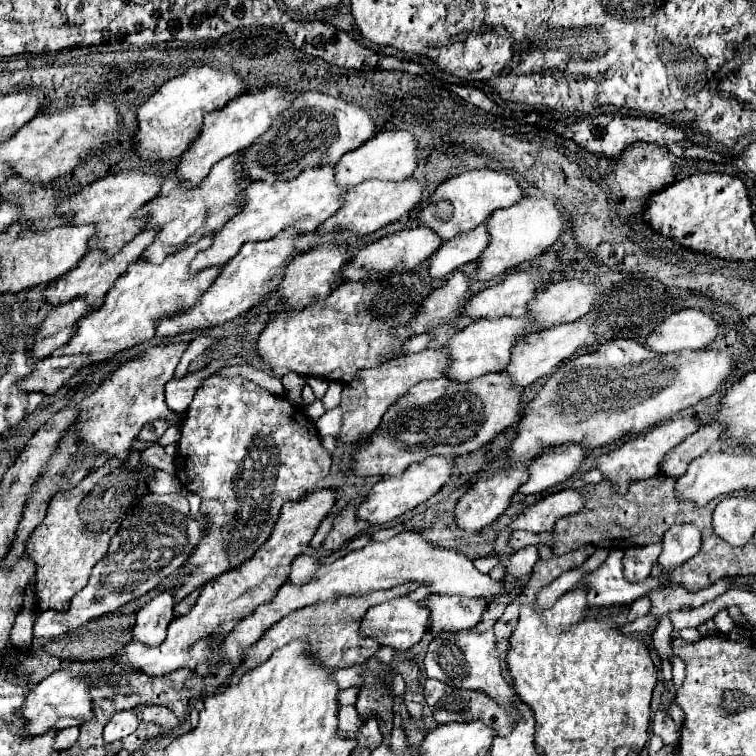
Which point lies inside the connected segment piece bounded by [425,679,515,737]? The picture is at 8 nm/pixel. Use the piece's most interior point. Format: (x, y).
(448, 704)

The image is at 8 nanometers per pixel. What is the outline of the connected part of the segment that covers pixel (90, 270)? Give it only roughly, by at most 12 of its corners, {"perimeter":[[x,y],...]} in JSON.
{"perimeter":[[153,231],[139,233],[117,255],[89,251],[75,269],[49,283],[43,299],[61,305],[77,297],[89,311],[139,259]]}

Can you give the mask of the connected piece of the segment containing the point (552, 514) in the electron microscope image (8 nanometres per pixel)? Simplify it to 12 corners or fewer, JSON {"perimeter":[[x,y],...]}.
{"perimeter":[[581,491],[553,493],[523,509],[509,527],[551,531],[583,507]]}

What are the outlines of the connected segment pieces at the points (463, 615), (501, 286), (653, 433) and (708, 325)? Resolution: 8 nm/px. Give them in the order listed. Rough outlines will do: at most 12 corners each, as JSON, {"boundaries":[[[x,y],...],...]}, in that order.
{"boundaries":[[[429,595],[429,631],[461,631],[479,623],[485,599]],[[511,273],[473,295],[471,319],[525,317],[543,285],[533,273]],[[673,417],[613,451],[595,469],[625,495],[655,477],[665,453],[699,429]],[[677,311],[659,323],[645,347],[655,353],[705,349],[719,323]]]}

